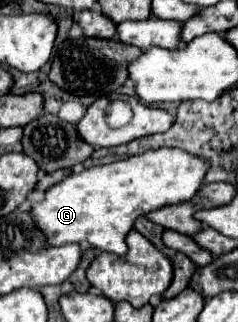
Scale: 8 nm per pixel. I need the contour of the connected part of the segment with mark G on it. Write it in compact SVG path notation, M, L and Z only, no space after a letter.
M156 149L156 151L146 151L142 155L134 155L122 161L114 161L108 165L100 167L90 167L80 173L70 173L66 179L50 187L40 203L32 203L30 215L34 217L34 225L38 223L38 229L42 229L46 237L46 245L66 245L66 243L80 243L88 241L92 247L116 255L124 255L128 251L126 247L126 235L132 231L134 221L140 215L146 215L150 211L156 211L164 205L174 205L182 201L190 201L198 187L204 183L206 175L206 161L200 157L194 157L182 149Z

